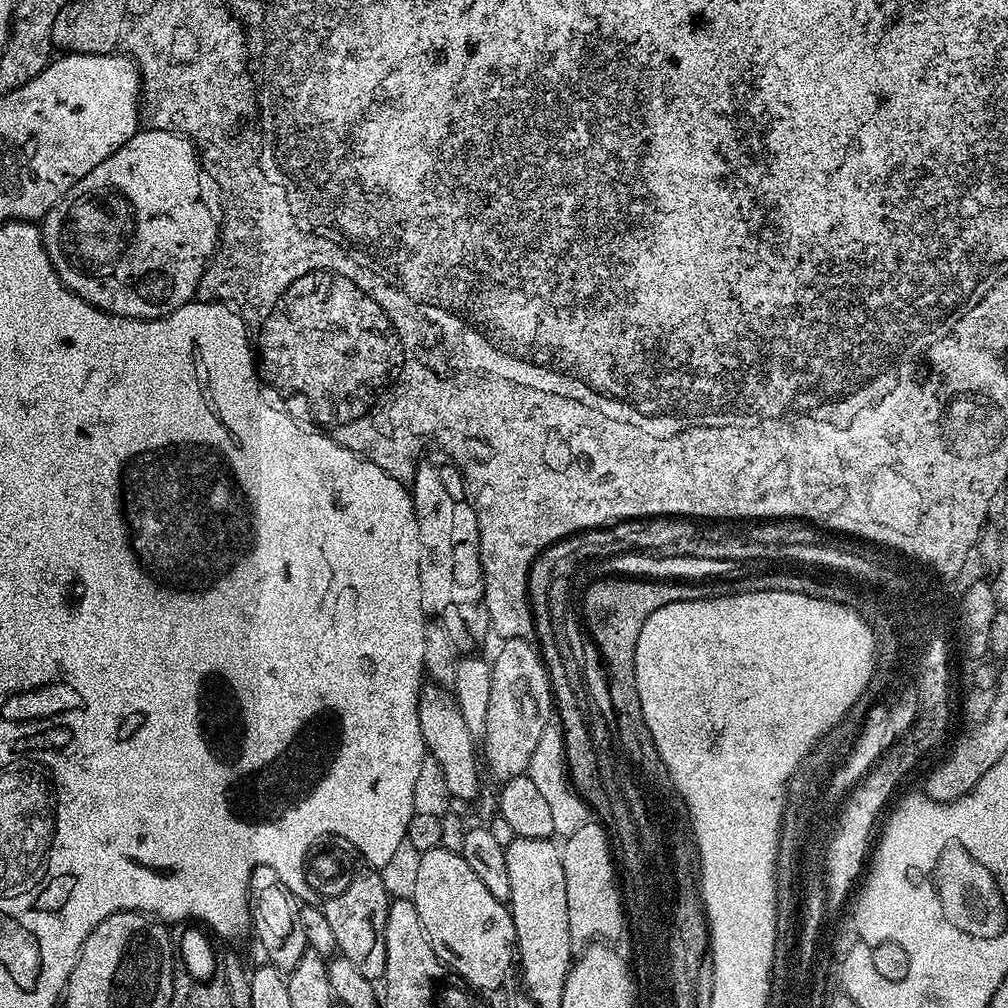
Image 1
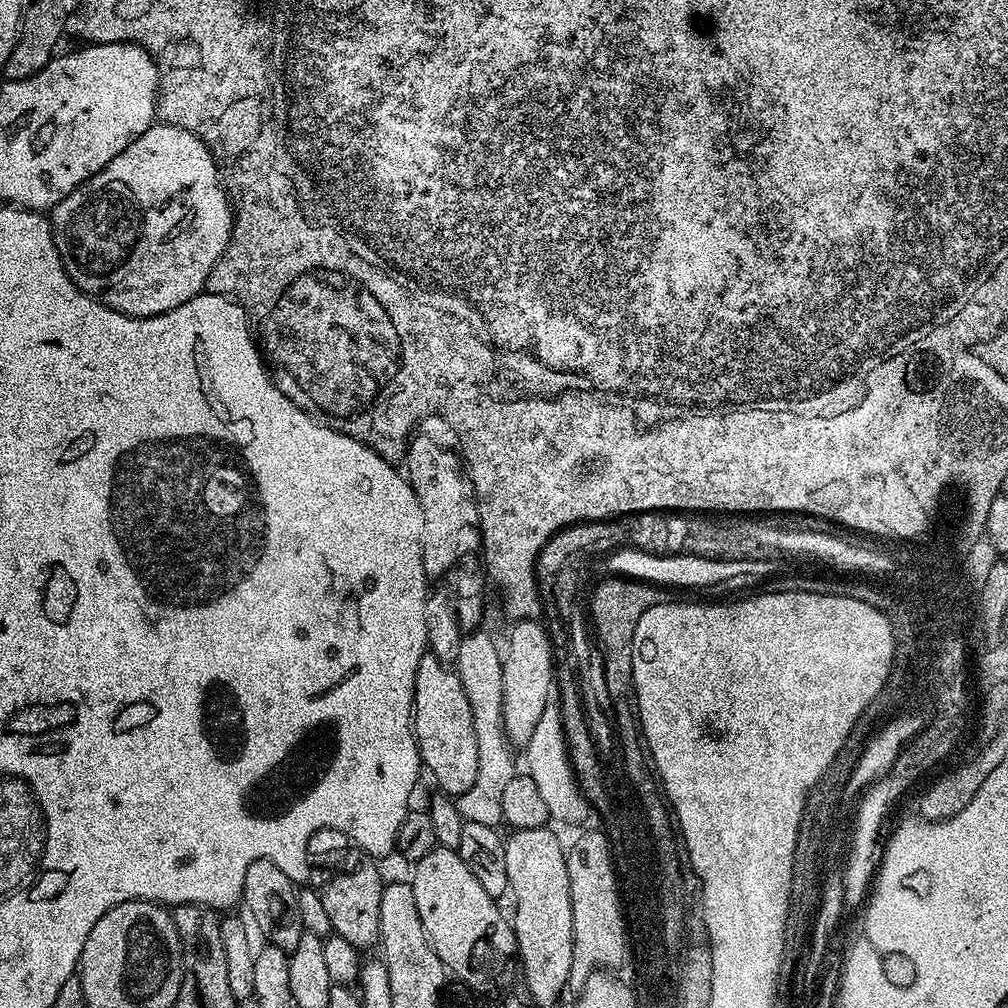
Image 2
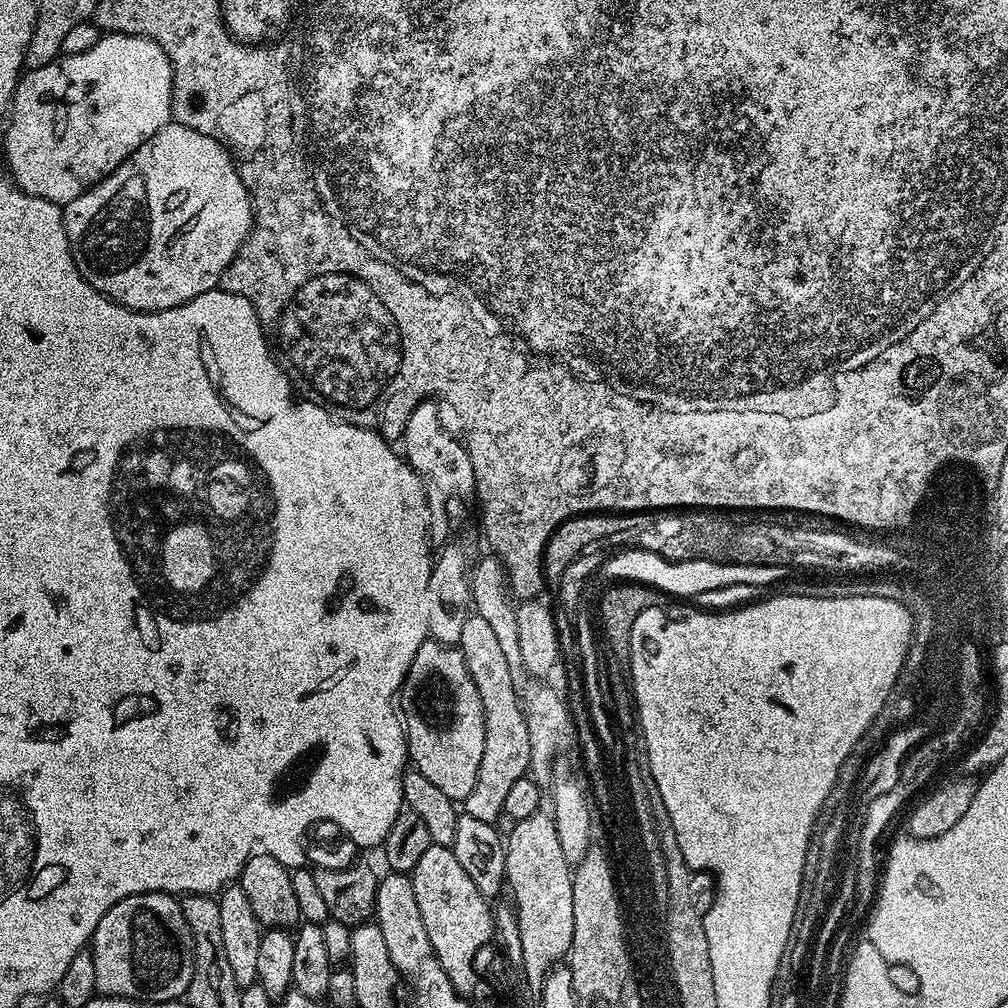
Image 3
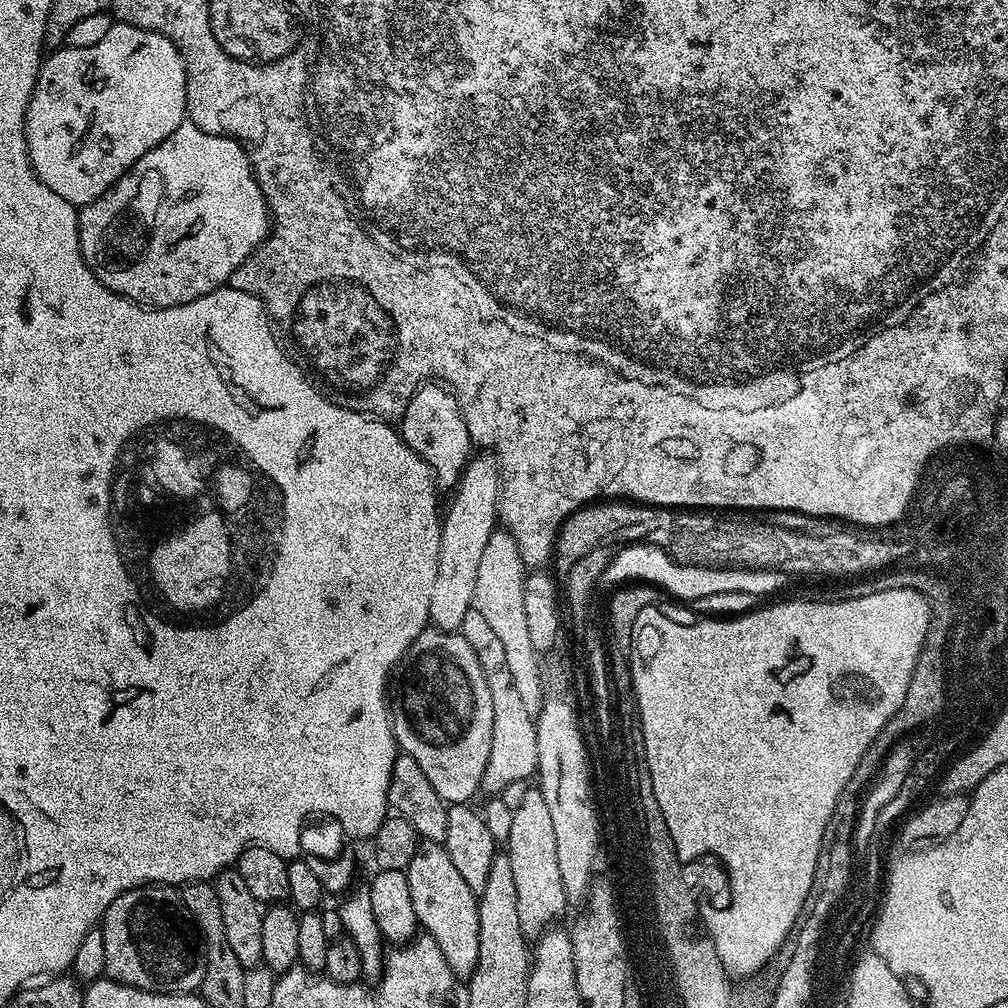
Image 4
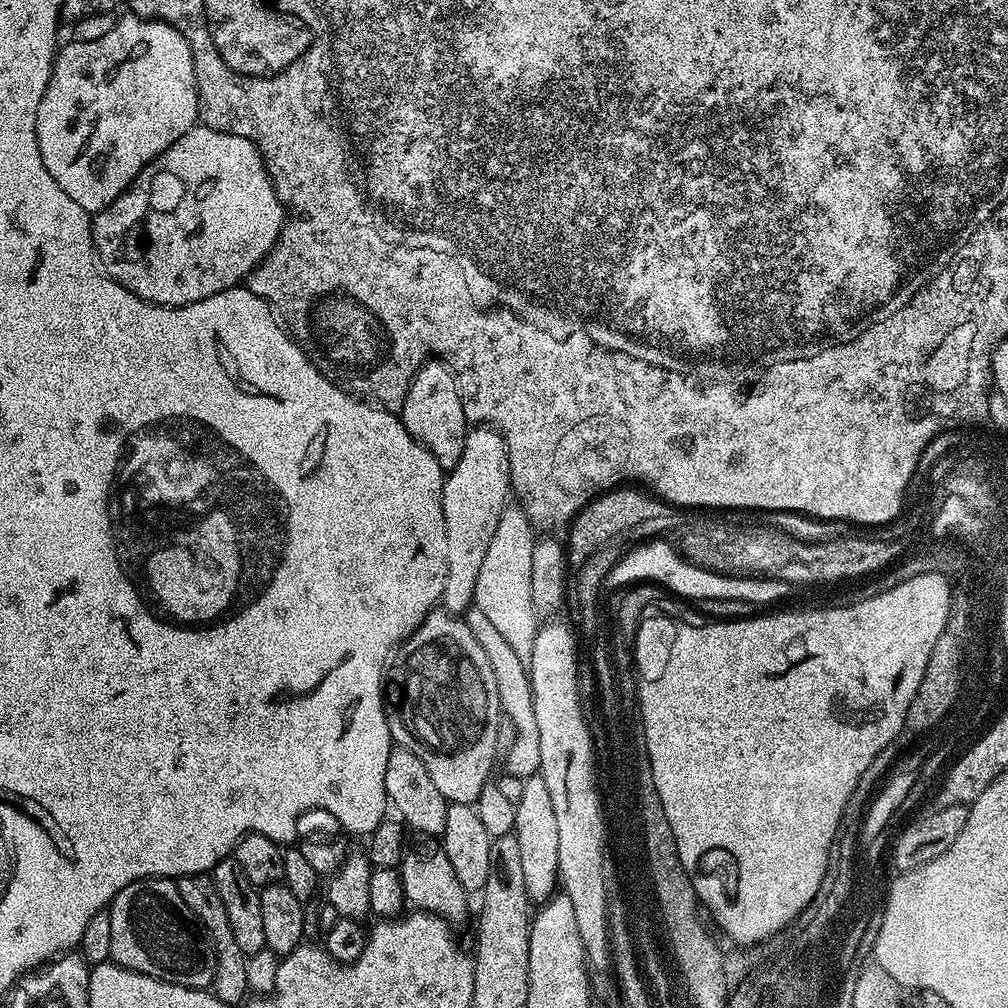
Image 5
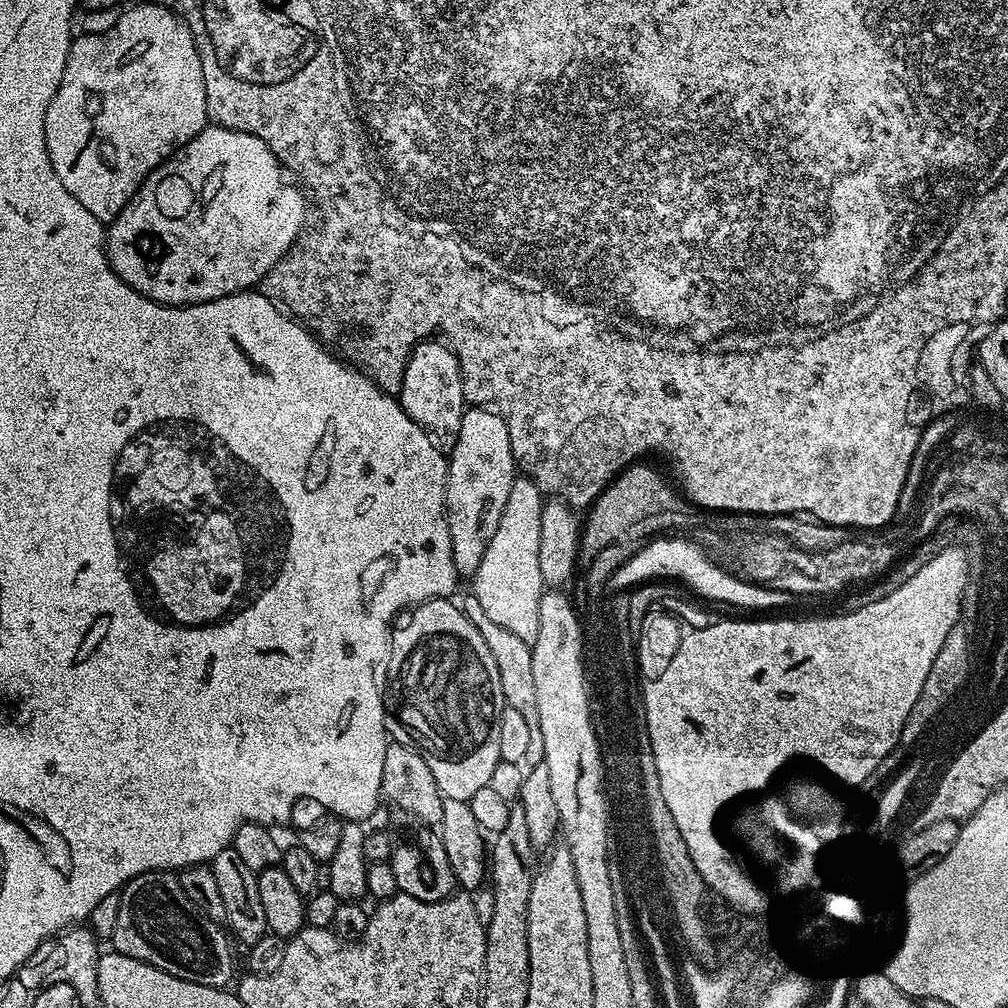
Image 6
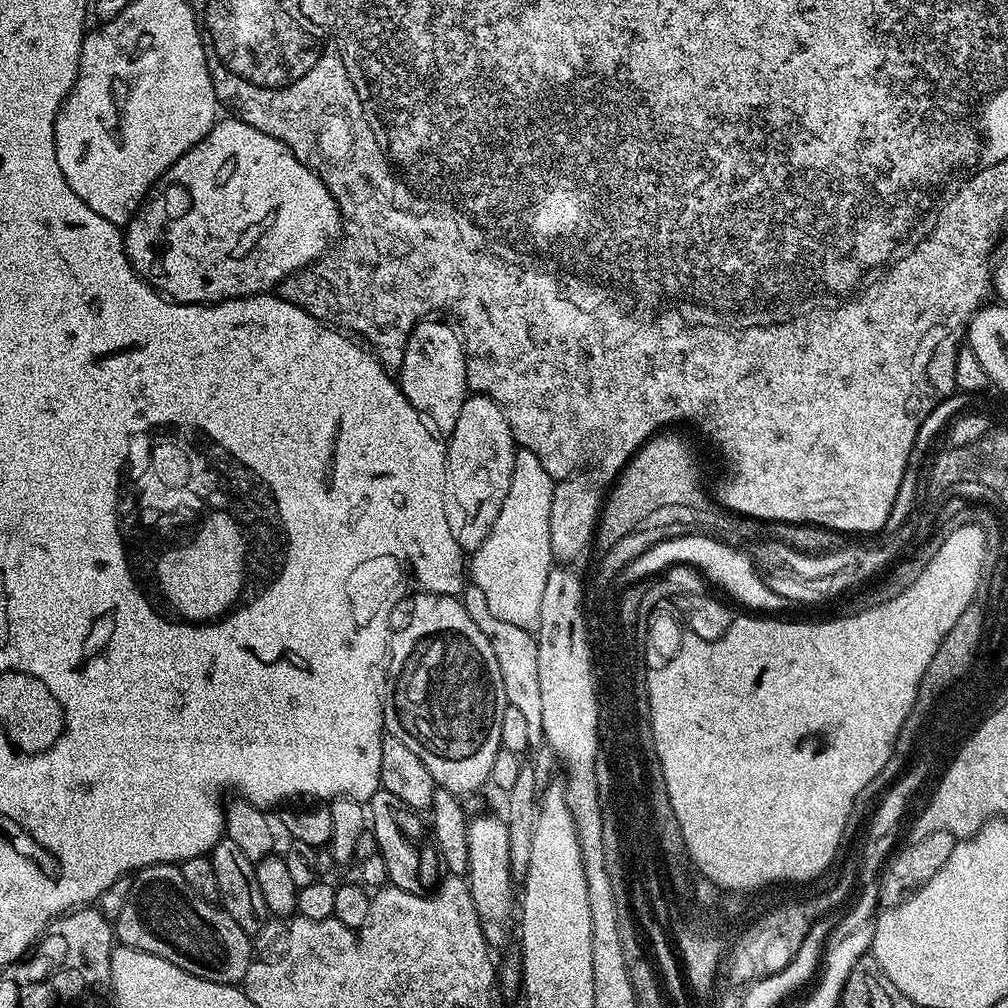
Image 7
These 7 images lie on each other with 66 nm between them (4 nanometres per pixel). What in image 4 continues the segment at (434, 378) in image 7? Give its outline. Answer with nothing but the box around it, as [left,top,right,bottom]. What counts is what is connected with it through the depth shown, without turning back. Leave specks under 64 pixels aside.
[398,382,474,489]

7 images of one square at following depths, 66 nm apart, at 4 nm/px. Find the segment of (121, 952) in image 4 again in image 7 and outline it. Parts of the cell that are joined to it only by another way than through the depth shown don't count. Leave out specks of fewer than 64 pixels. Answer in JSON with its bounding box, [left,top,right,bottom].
[114,864,254,985]

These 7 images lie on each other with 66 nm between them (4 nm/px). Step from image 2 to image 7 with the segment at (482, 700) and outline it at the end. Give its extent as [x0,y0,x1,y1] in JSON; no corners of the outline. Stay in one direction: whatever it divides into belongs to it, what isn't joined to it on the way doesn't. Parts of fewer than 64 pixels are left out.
[462,586,544,746]

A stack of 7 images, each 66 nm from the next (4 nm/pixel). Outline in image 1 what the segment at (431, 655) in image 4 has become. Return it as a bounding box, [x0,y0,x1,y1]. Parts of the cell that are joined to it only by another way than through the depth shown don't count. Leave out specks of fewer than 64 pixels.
[420,683,481,801]

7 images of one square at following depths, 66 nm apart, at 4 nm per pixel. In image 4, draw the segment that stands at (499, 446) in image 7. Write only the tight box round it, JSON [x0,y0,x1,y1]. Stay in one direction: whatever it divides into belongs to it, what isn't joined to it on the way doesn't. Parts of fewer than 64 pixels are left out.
[428,454,500,632]

